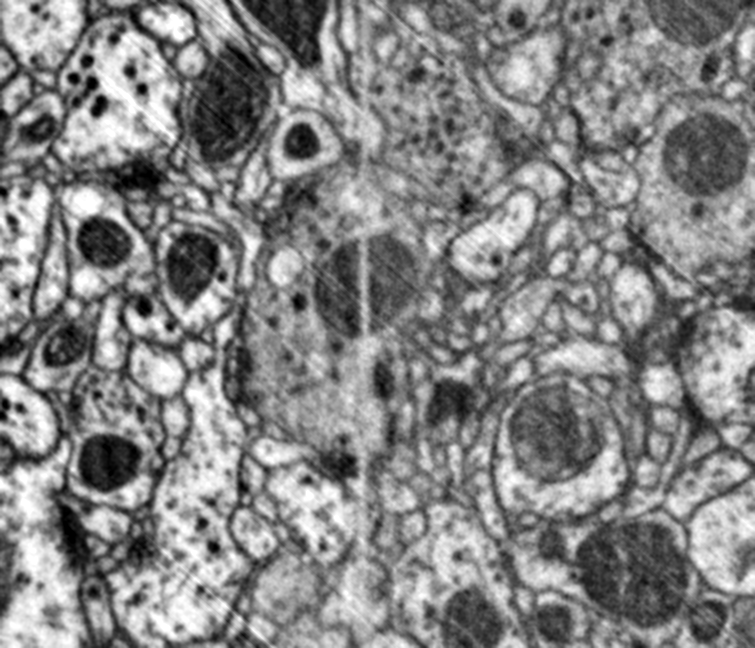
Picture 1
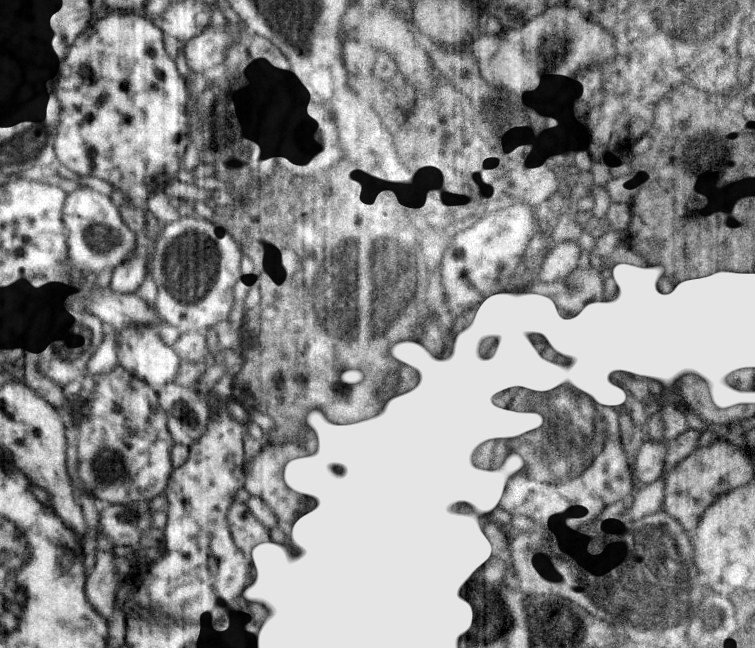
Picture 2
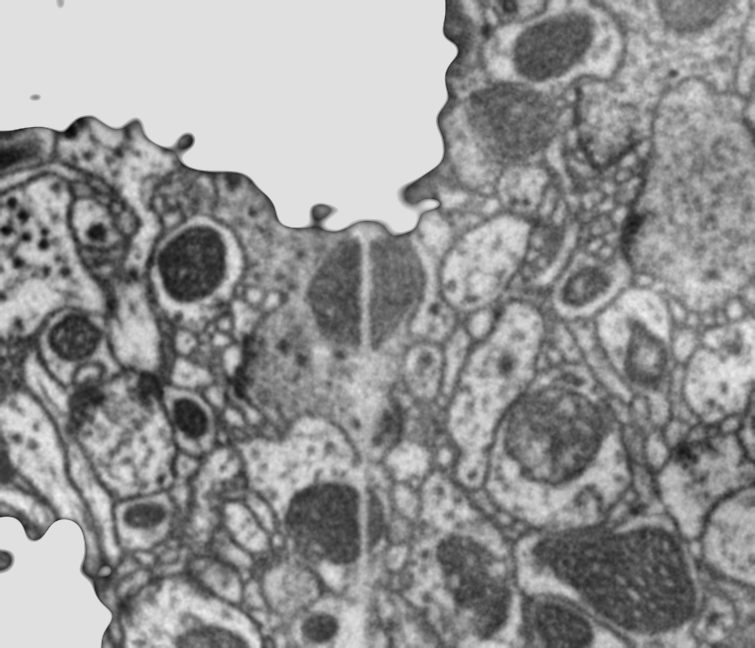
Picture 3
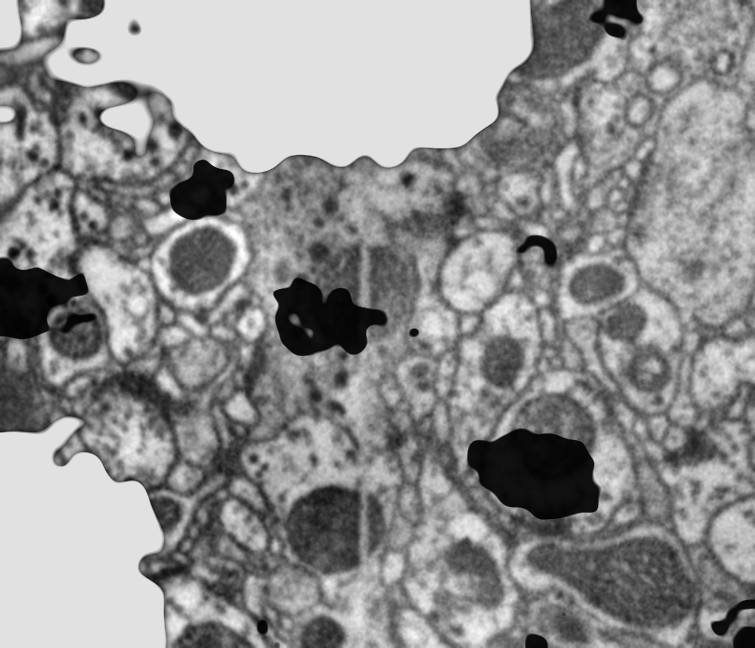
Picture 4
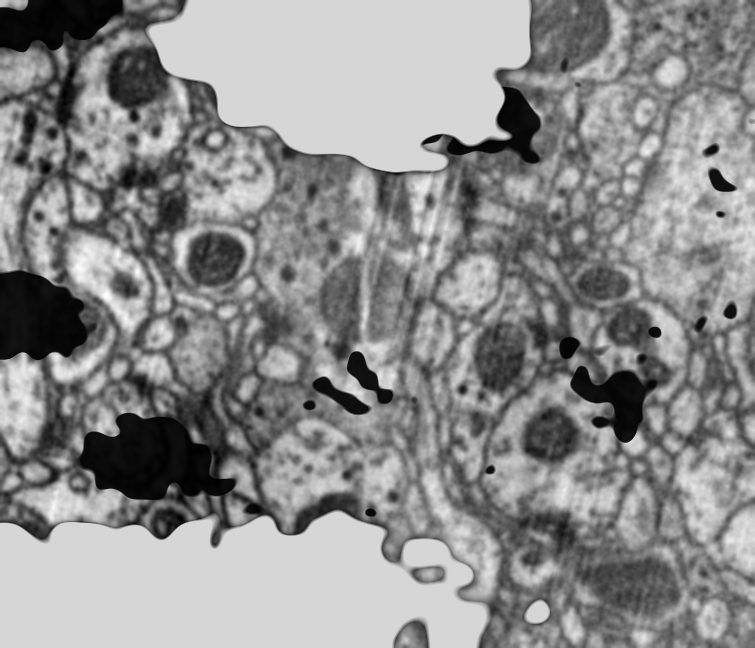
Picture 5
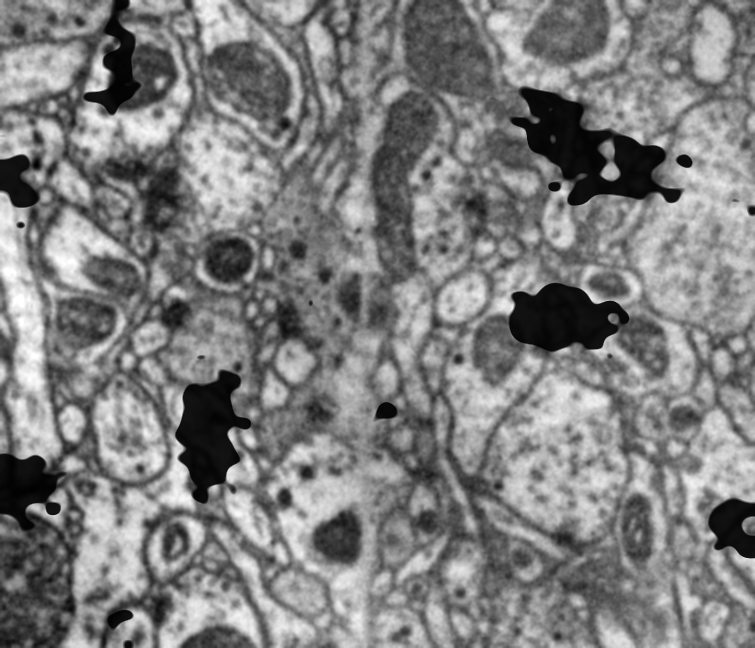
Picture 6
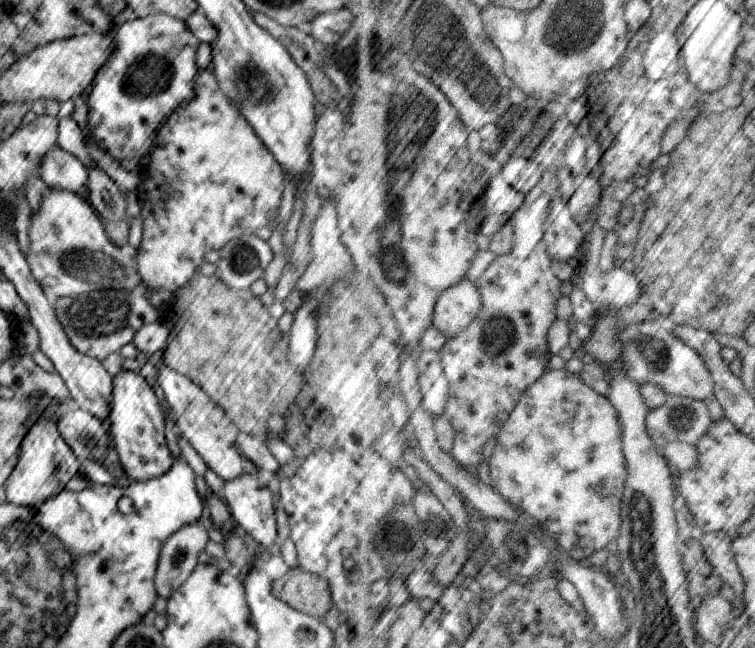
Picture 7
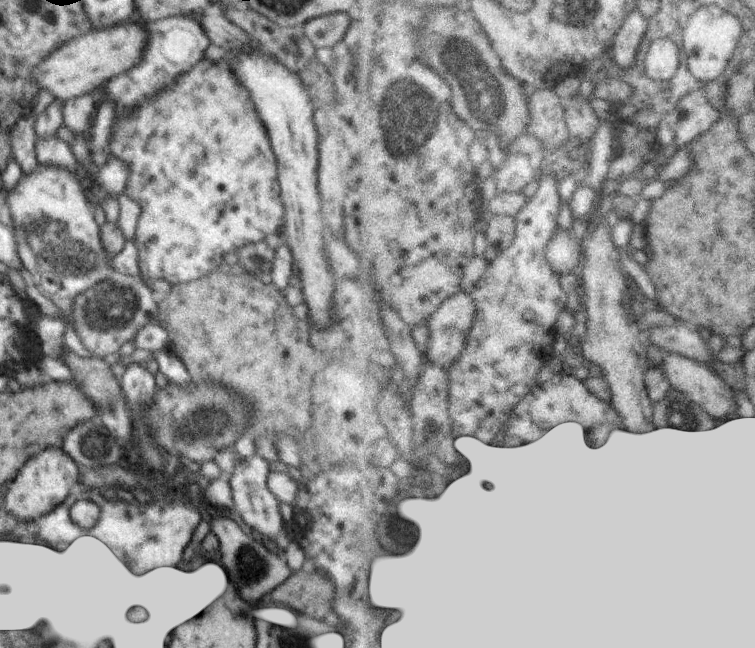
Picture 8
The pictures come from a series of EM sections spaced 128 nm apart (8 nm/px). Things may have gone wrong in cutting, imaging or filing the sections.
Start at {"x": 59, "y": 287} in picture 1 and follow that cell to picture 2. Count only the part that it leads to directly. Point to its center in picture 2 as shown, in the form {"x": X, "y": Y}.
{"x": 52, "y": 392}

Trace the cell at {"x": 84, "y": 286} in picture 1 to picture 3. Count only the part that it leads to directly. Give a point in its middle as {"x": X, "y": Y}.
{"x": 95, "y": 227}

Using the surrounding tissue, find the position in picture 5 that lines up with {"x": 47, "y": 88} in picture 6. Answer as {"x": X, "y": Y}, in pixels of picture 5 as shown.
{"x": 47, "y": 88}

